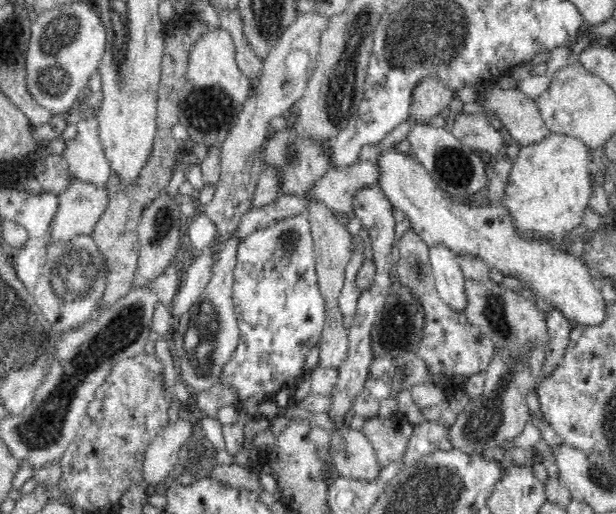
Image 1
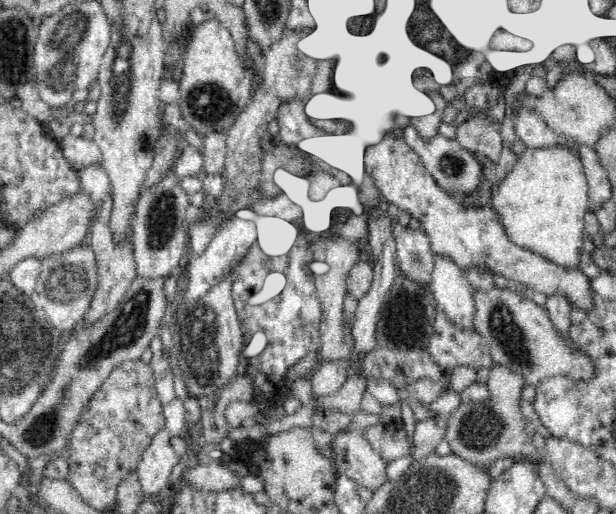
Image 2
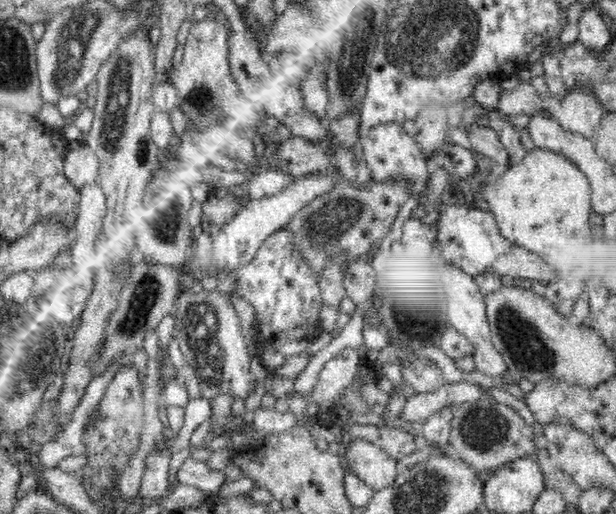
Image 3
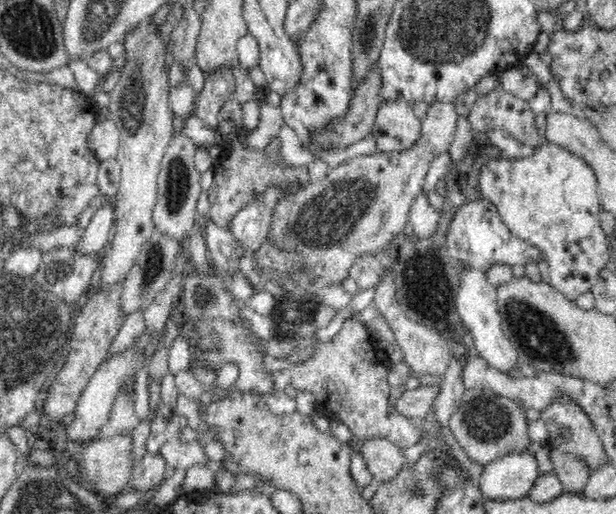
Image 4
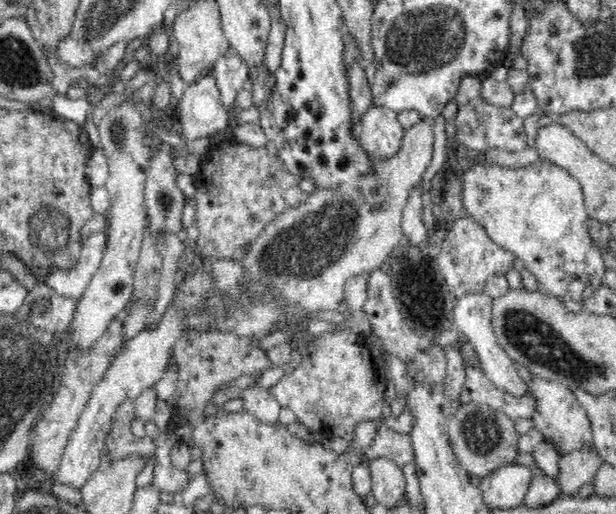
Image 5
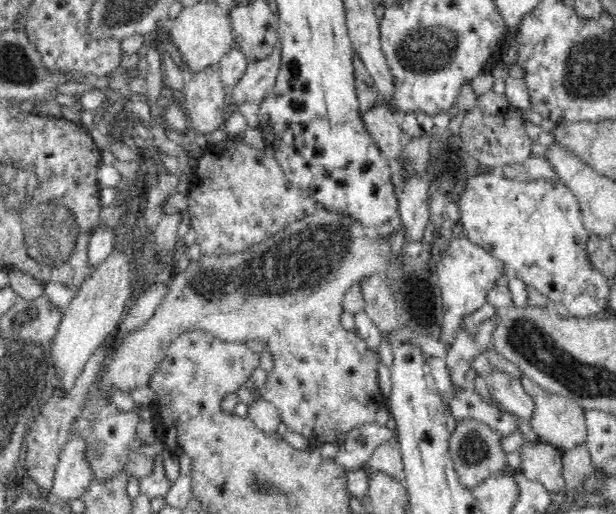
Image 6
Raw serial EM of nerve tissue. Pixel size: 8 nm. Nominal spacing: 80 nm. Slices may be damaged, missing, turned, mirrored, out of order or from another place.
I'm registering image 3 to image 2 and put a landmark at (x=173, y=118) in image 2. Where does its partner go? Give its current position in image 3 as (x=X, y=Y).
(x=169, y=123)

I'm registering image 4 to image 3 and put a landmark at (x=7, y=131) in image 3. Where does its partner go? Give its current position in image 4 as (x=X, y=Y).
(x=26, y=97)

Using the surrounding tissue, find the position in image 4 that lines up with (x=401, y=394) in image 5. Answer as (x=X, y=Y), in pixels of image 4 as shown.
(x=405, y=381)

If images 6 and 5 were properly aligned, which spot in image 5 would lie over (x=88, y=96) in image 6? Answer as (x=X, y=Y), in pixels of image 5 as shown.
(x=86, y=94)

